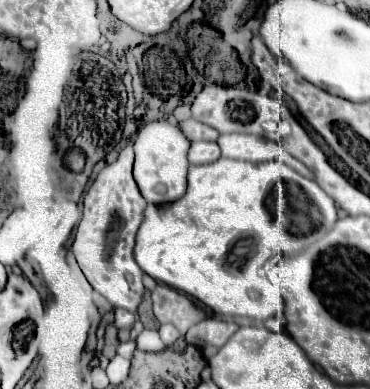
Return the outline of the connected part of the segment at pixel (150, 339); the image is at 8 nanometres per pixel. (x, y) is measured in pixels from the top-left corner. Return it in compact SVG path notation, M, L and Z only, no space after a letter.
M144 329L136 337L136 343L138 343L138 349L142 349L142 351L162 351L162 349L166 349L166 345L162 345L162 341L158 337L158 331L154 331L154 329Z

